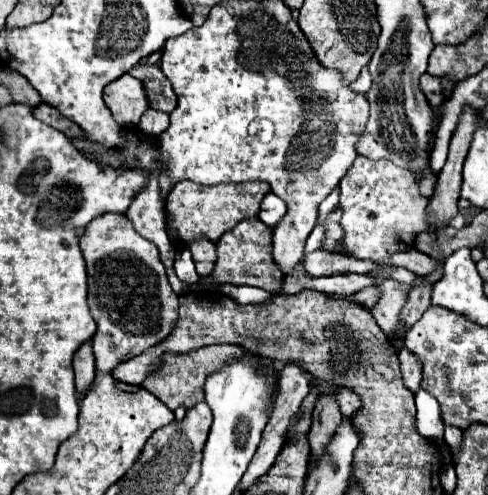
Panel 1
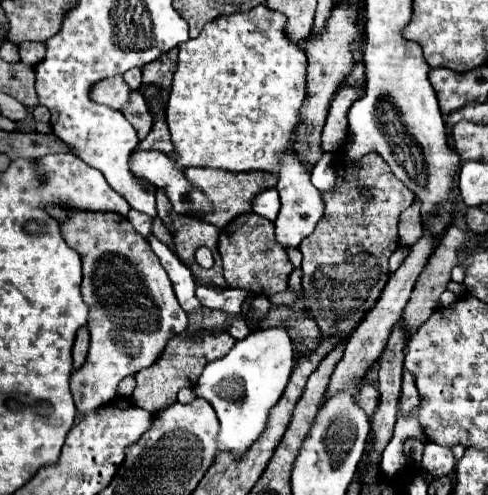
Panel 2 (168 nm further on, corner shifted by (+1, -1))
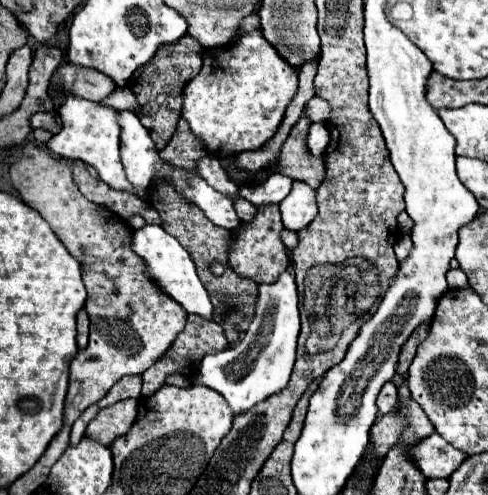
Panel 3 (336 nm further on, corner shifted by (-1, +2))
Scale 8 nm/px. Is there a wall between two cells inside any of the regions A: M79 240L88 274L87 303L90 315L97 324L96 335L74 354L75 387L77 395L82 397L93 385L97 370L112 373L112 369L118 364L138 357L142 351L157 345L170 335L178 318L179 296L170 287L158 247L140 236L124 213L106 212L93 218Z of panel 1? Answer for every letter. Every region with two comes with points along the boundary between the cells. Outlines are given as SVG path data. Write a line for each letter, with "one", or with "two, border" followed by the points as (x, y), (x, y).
A: two, border (91, 341), (90, 344), (97, 369)

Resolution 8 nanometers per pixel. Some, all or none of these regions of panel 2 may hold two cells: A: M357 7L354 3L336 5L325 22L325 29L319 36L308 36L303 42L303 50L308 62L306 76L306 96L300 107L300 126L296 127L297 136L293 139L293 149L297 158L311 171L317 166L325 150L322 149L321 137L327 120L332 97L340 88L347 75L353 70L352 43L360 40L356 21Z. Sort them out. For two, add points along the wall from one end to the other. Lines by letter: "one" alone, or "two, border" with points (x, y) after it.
A: one

